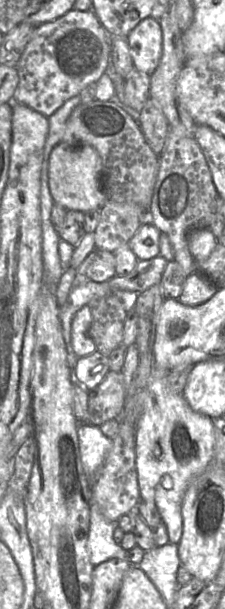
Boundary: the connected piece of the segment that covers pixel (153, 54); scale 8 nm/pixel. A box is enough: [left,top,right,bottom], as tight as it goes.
[127,16,162,75]

